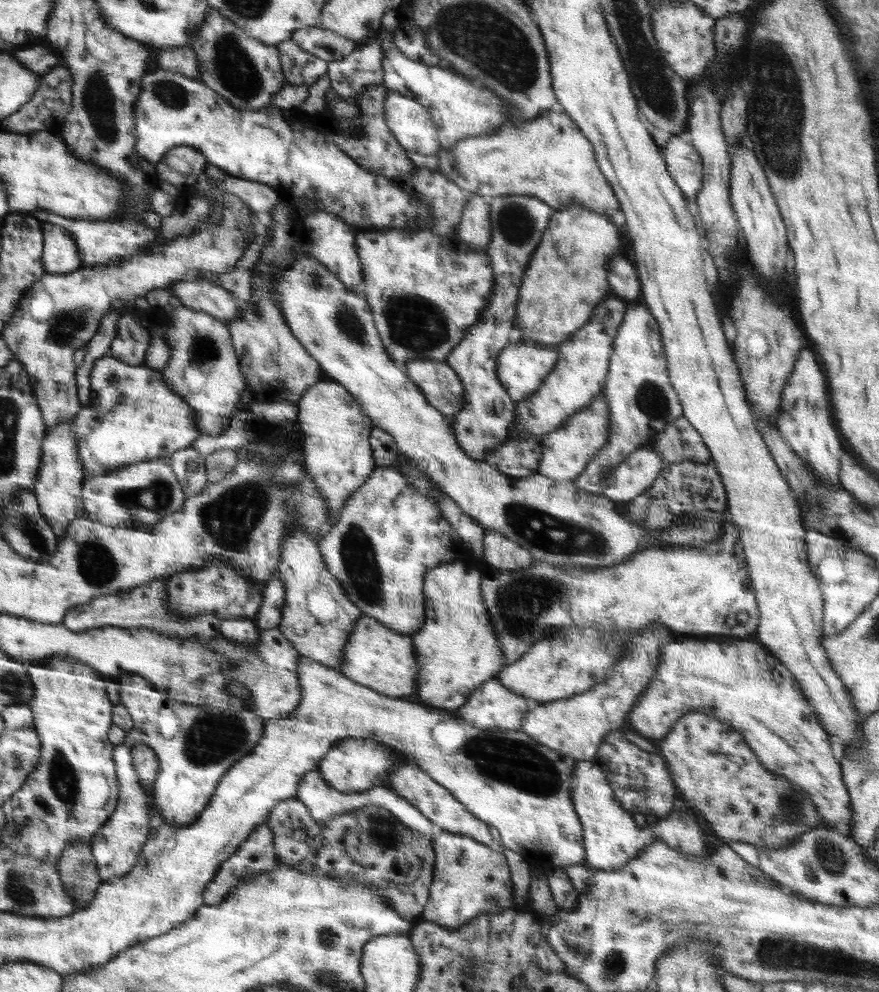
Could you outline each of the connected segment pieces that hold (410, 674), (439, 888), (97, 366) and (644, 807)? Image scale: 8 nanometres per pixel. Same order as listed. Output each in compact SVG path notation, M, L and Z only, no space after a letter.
M360 615L353 626L337 668L346 678L390 697L412 698L417 685L417 660L411 634L396 633L368 615Z
M445 831L433 840L436 856L429 898L420 920L435 922L447 931L457 931L484 913L493 915L516 909L511 873L504 854L490 850L476 839Z
M104 356L94 362L90 383L90 403L73 419L84 480L118 466L168 459L176 450L191 446L202 434L196 425L194 409L166 385L164 374L158 370L144 365L130 366Z
M623 730L609 732L603 738L592 762L603 770L615 799L624 810L632 814L655 814L659 818L667 817L672 812L674 800L679 795L667 763L659 753L644 751L628 741Z

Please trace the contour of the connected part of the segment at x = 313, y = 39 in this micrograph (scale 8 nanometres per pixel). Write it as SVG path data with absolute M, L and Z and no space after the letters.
M304 27L292 33L291 41L302 50L316 55L326 62L336 62L350 54L360 45L331 30L318 27Z

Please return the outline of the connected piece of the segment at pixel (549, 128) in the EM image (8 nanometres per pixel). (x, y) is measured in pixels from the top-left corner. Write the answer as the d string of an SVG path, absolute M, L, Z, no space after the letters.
M544 112L542 116L526 123L504 123L492 134L460 139L451 149L441 147L435 155L438 156L437 171L447 176L467 195L475 192L480 196L493 197L500 195L533 196L555 209L566 206L568 203L578 203L609 217L620 210L619 200L609 185L609 181L600 172L592 143L585 134L582 134L568 113Z

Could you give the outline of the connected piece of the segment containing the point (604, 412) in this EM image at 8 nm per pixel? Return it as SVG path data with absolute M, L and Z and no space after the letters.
M600 395L592 404L568 418L567 423L556 431L541 436L541 457L537 472L553 480L573 481L592 460L592 457L607 444L610 431L610 414L605 398Z

